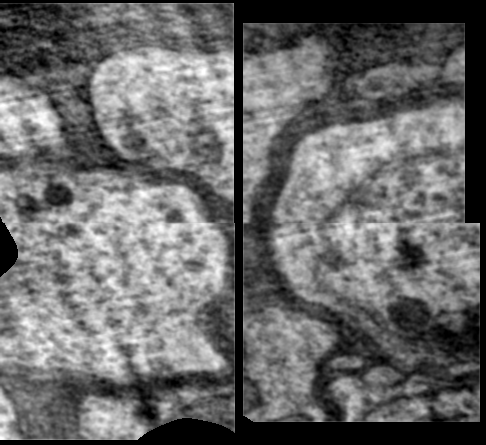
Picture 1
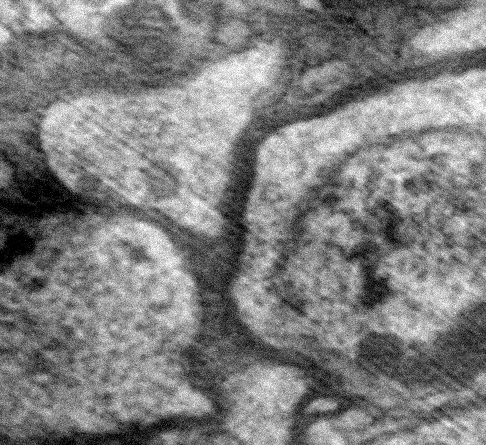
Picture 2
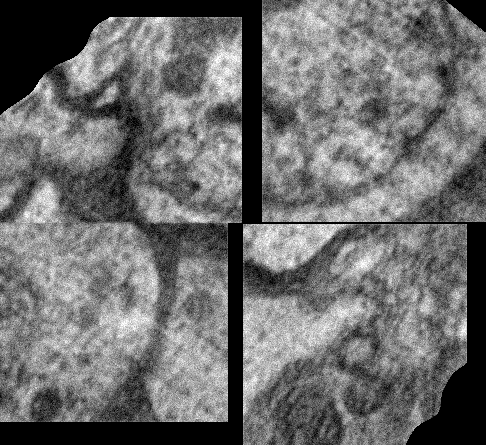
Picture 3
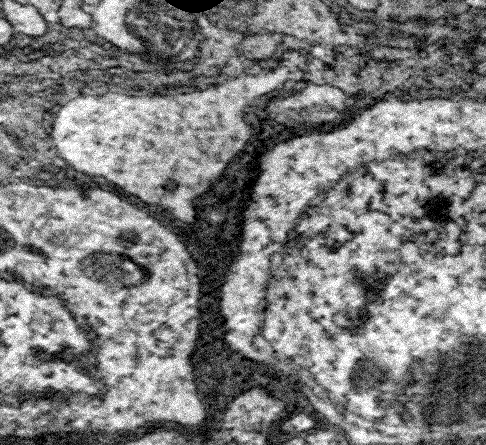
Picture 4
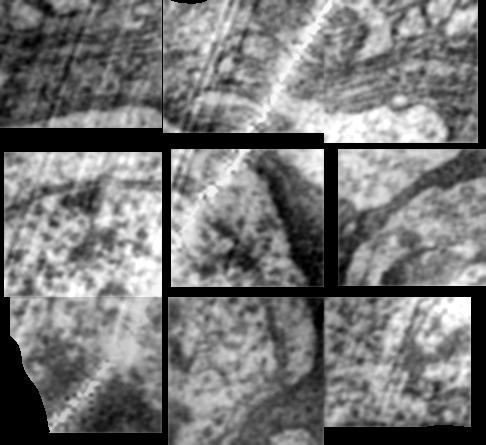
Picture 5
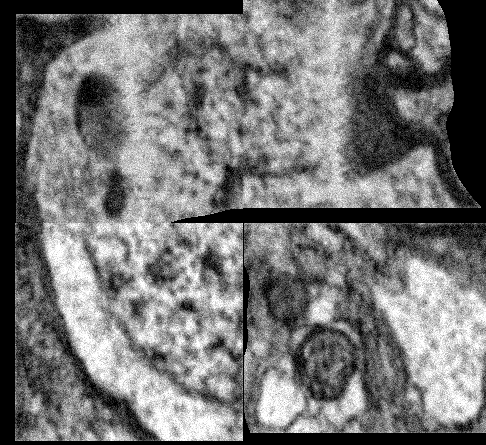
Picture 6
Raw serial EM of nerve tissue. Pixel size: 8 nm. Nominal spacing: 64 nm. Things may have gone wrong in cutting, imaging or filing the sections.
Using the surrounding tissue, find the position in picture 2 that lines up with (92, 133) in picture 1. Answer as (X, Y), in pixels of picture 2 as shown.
(47, 179)

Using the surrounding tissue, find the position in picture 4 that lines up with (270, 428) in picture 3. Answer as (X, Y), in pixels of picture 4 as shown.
(143, 63)

